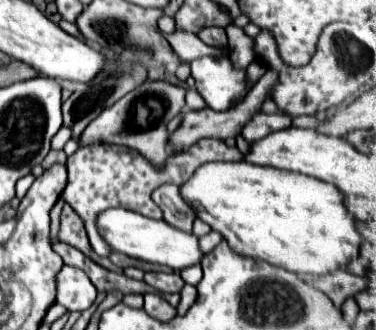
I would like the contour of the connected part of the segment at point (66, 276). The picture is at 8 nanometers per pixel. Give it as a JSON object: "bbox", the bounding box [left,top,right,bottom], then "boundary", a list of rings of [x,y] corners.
{"bbox":[56,267,96,311],"boundary":[[[62,267],[56,281],[58,281],[56,303],[64,305],[68,311],[86,311],[94,303],[96,287],[80,269]]]}

